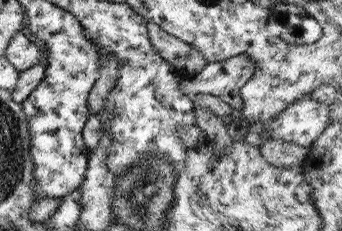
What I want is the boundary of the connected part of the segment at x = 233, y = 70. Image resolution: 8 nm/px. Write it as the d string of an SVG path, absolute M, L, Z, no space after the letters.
M236 55L226 61L208 62L194 77L179 76L177 84L183 95L210 94L216 96L216 99L220 98L232 108L241 108L240 89L254 73L255 66L252 59L246 55Z

